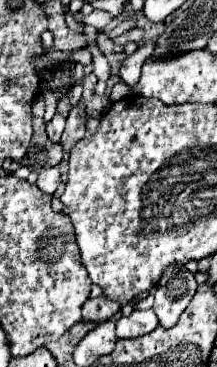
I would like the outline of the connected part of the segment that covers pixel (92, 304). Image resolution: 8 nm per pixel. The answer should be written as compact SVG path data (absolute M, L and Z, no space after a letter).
M103 295L95 297L95 299L87 299L83 305L83 321L93 321L93 323L101 323L111 319L115 313L119 313L119 305L117 301L111 301Z

